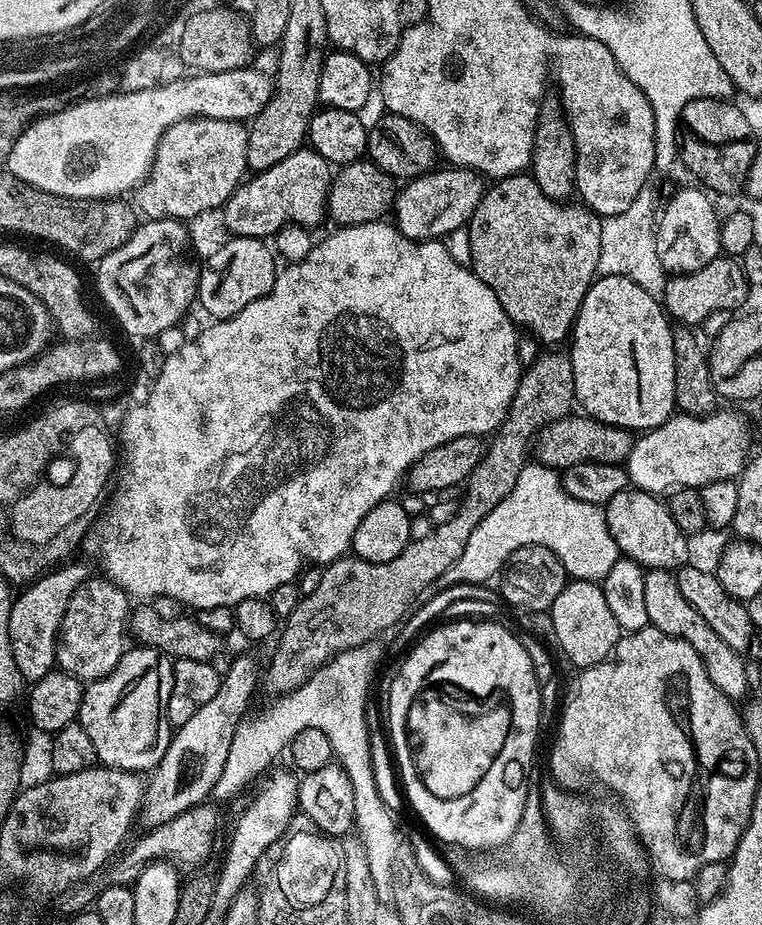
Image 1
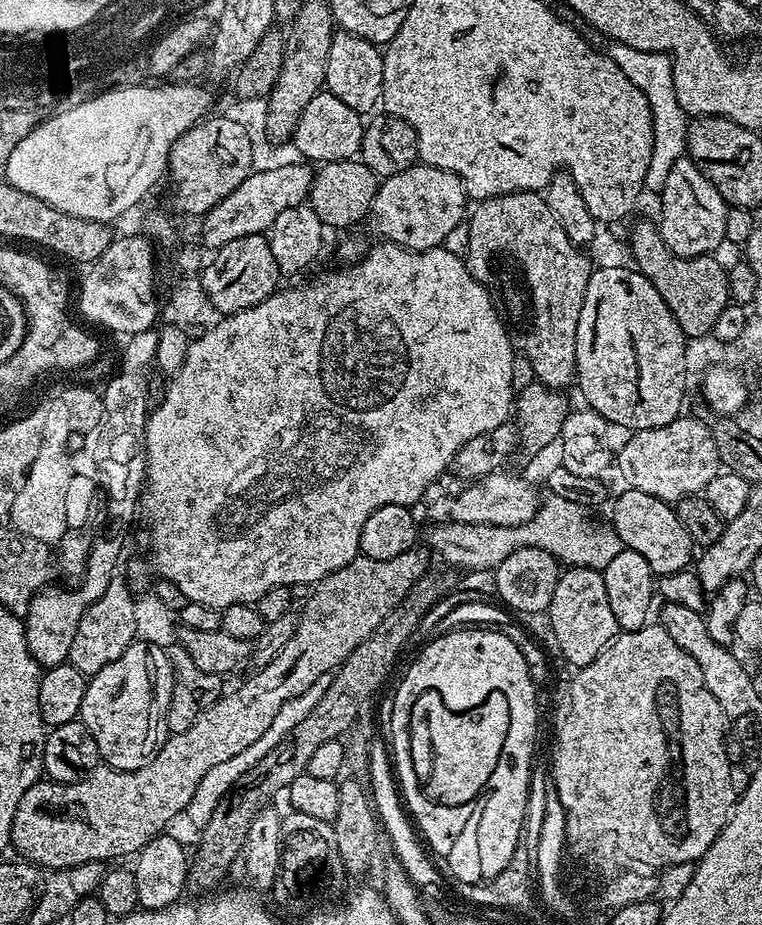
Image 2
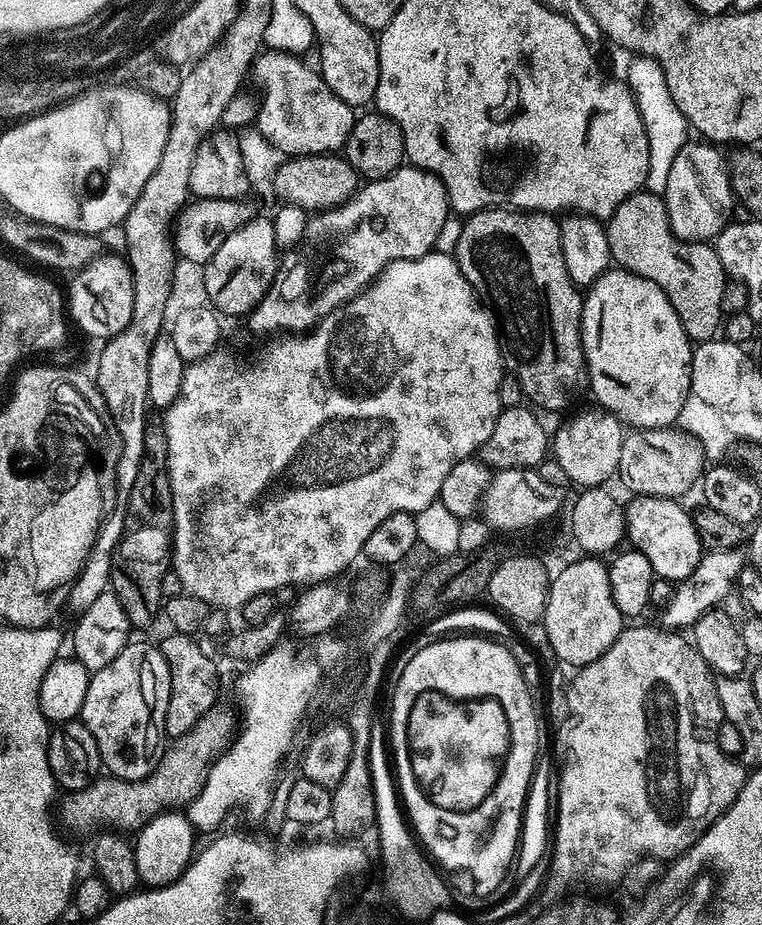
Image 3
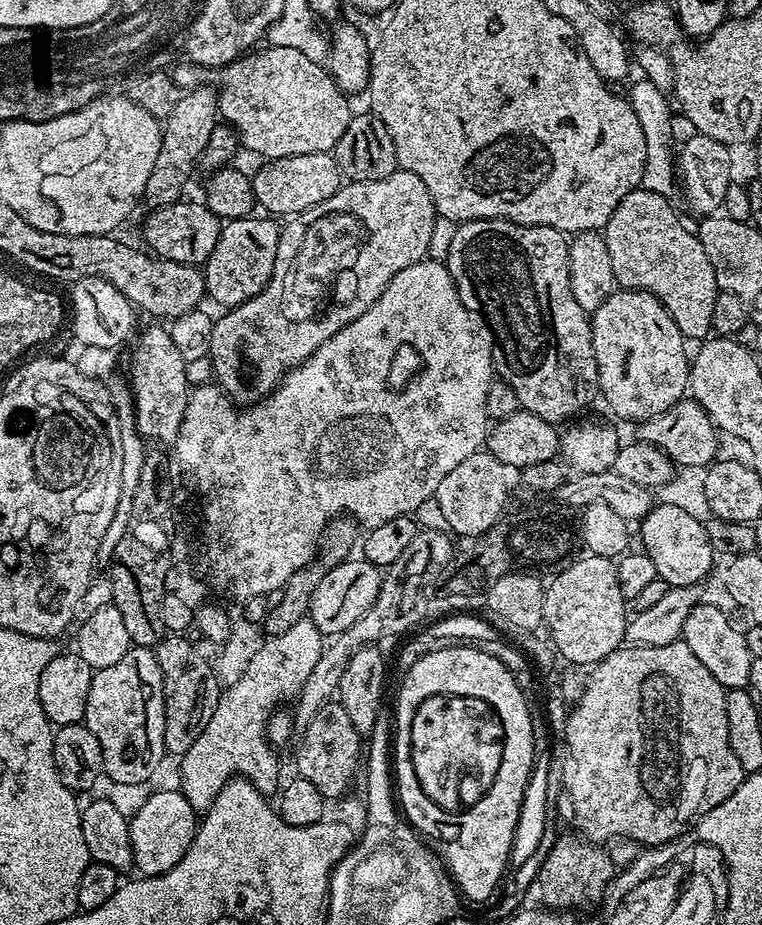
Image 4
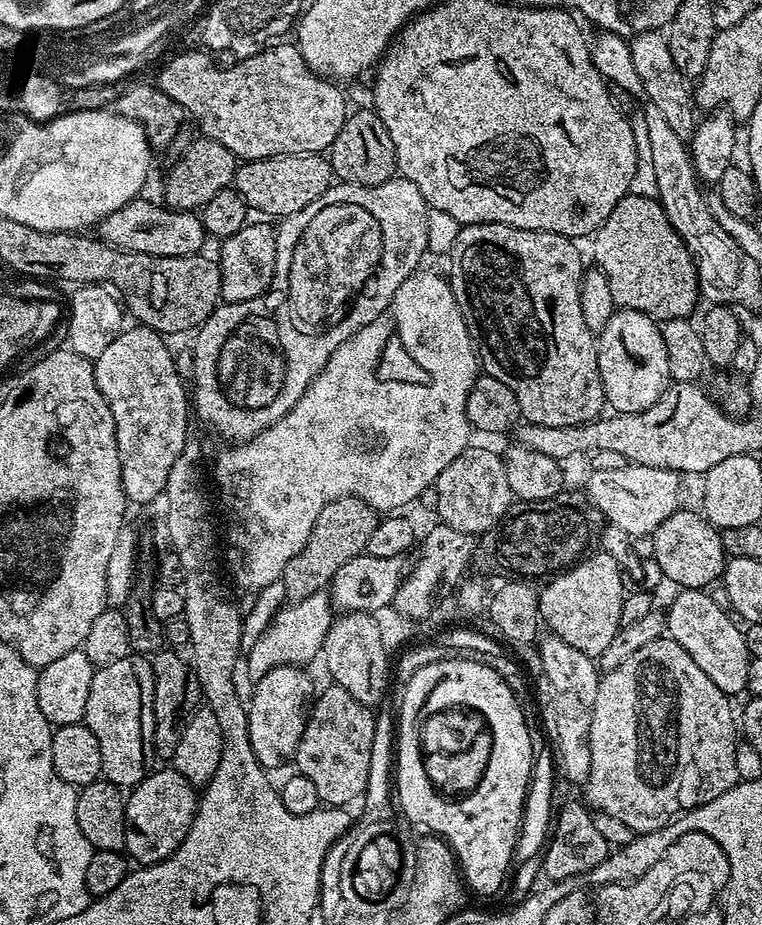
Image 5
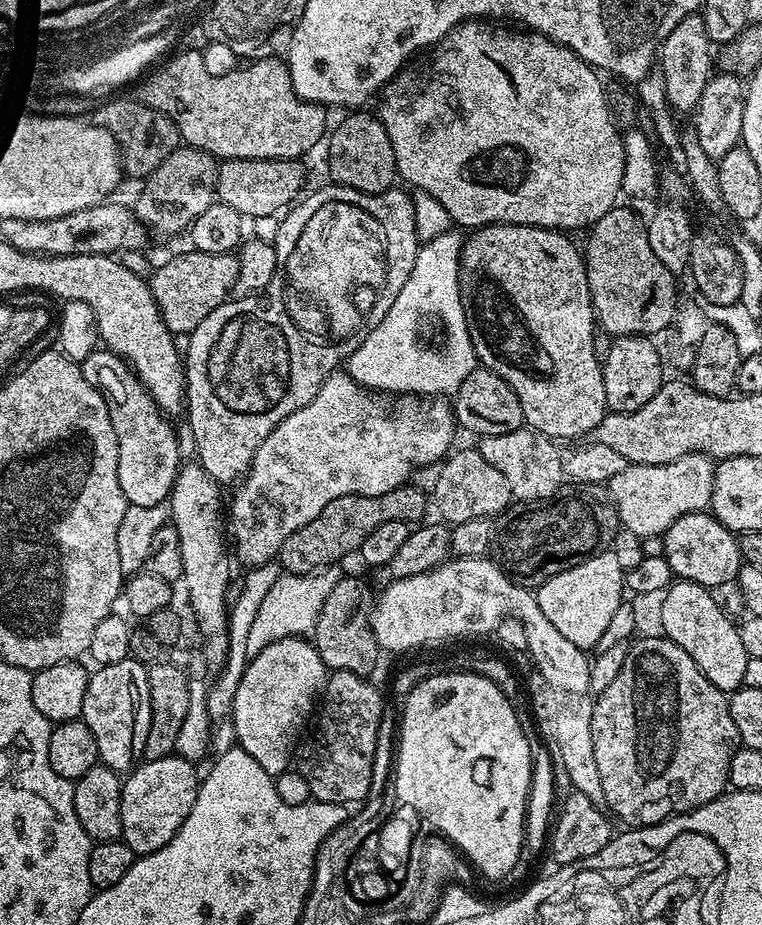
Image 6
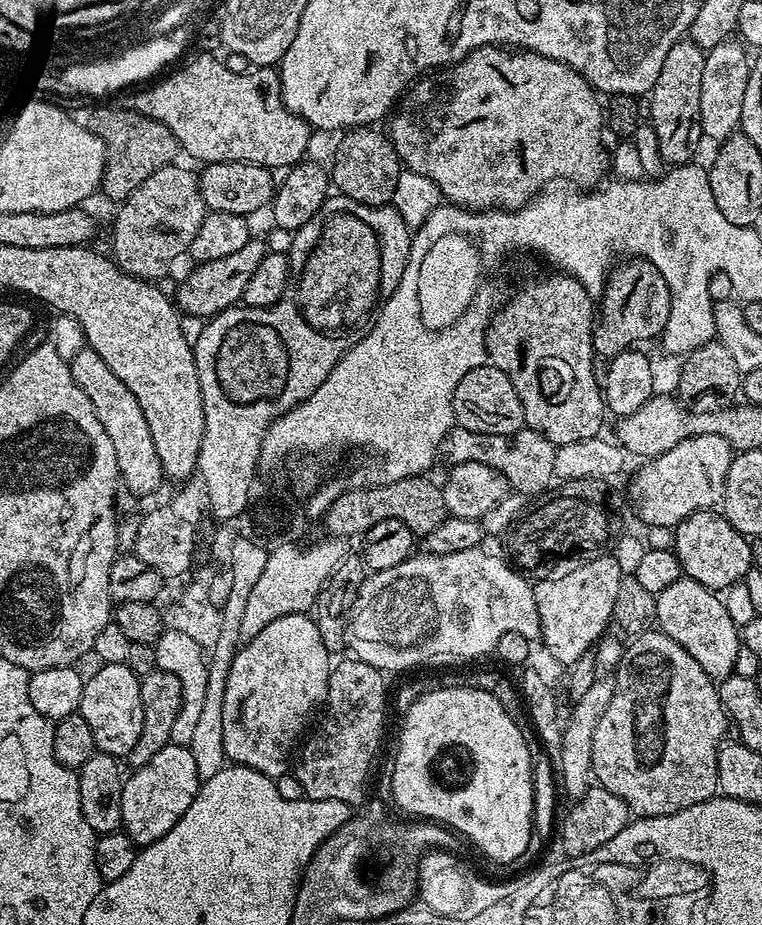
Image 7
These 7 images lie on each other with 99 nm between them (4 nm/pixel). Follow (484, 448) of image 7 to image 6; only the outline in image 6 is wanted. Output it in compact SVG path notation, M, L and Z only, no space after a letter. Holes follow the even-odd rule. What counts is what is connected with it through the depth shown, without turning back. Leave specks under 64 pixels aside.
M522 427L510 430L510 434L494 434L482 436L478 440L478 450L494 470L506 478L512 491L512 499L516 502L536 504L540 500L550 500L557 495L556 492L566 483L564 473L565 457L560 454L561 445L550 436L544 436L533 428Z

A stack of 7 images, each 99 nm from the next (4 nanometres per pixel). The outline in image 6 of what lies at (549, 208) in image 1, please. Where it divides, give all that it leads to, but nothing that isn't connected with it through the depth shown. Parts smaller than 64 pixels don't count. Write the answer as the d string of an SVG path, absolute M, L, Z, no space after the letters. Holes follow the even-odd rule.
M488 224L485 228L475 229L471 233L472 236L463 241L460 249L460 297L464 300L464 313L466 314L466 322L470 330L470 338L472 339L472 348L476 352L476 359L483 367L494 370L494 374L498 374L498 378L502 378L510 386L510 390L514 390L514 394L518 394L518 402L522 402L522 414L527 427L533 428L534 431L542 433L544 436L550 436L557 442L565 442L564 440L572 440L575 436L587 437L597 426L598 422L602 422L602 418L608 415L608 403L606 402L606 386L604 385L604 370L601 361L596 360L594 356L594 338L598 333L598 323L594 315L590 286L587 285L587 266L585 264L585 253L571 240L571 235L565 234L563 231L555 228L535 228L532 224Z

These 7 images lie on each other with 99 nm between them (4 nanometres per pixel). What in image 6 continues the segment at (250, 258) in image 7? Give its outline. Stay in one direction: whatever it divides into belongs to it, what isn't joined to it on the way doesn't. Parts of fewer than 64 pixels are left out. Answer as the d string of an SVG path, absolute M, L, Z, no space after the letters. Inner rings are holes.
M188 250L185 256L168 260L153 276L150 287L158 310L166 326L174 334L191 334L218 306L232 296L232 287L238 278L238 262L232 252L198 252Z

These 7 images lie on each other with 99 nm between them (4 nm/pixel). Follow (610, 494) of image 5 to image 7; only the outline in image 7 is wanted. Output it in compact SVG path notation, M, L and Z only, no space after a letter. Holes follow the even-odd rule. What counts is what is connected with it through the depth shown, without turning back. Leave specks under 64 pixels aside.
M702 434L678 442L678 446L666 450L666 454L651 457L645 463L648 465L632 480L632 496L636 499L636 512L644 519L643 523L675 528L690 514L715 509L724 499L726 470L730 470L733 455L734 449L726 442L726 438L718 438L714 434Z

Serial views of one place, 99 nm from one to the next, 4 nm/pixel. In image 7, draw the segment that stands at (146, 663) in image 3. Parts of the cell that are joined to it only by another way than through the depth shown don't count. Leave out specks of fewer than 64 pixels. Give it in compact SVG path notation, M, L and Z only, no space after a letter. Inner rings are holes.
M101 663L99 667L92 677L89 675L85 679L79 714L86 718L99 751L108 756L127 758L138 742L138 734L142 734L140 677L134 675L127 664Z

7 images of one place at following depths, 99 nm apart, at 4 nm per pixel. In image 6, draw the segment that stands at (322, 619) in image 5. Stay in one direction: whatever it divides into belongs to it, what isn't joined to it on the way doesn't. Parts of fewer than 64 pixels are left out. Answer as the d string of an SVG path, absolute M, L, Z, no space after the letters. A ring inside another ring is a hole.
M339 563L329 564L326 568L319 568L316 572L282 574L262 601L258 614L251 623L248 642L249 657L259 654L270 642L278 642L282 638L291 636L307 637L315 630L318 614L322 611L322 604L329 597L335 584L342 577Z

